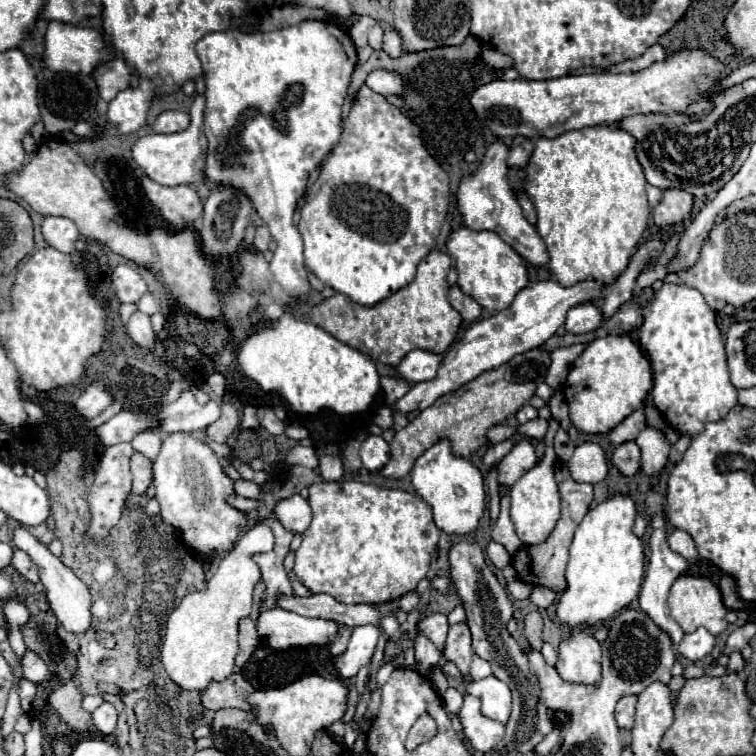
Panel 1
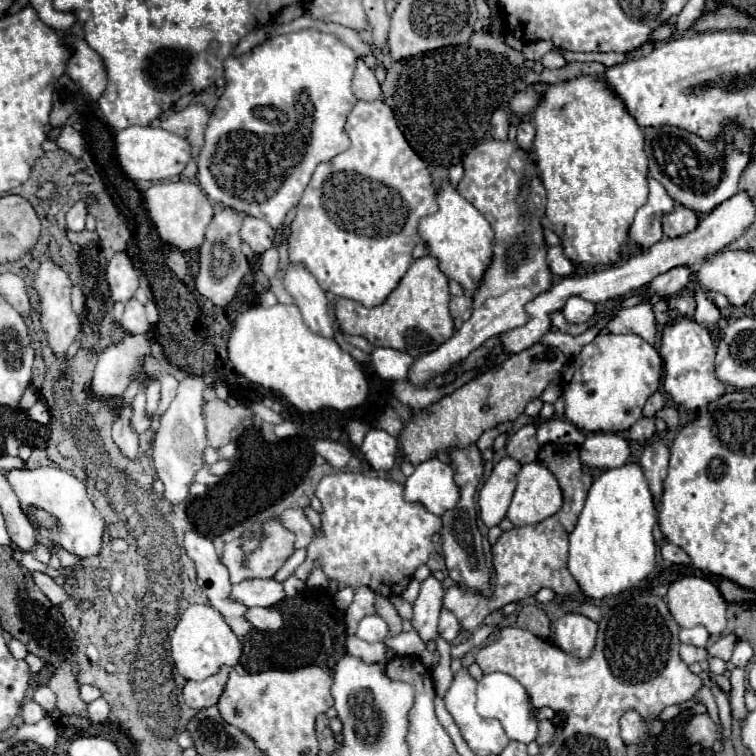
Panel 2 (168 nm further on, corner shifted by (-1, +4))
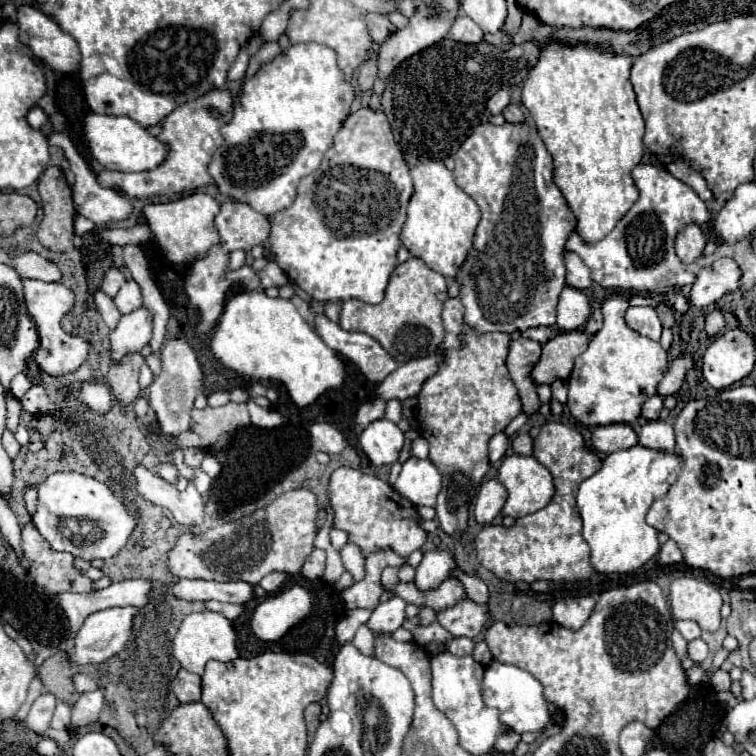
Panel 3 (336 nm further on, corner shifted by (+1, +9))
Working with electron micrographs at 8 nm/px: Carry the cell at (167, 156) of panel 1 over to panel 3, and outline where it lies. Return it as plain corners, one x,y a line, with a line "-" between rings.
88,114
84,118
84,136
88,140
92,156
108,170
116,172
146,172
154,170
168,158
168,144
152,136
144,126
134,122
128,116
106,116
106,114

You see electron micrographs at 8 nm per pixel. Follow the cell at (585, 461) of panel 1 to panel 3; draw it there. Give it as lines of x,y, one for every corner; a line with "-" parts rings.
608,424
608,426
598,426
592,432
590,442
598,454
606,456
612,454
614,450
626,450
630,446
636,446
638,438
628,424

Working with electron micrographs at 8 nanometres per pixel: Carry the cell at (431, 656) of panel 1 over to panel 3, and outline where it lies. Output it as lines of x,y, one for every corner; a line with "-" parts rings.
444,550
426,552
420,566
416,568
416,580
414,580
416,588
420,592
428,592
428,590
438,588
450,576
450,570
454,566
456,564
454,564
450,552
444,552

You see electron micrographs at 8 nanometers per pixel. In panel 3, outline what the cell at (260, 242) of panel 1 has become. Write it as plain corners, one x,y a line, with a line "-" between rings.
224,202
216,216
216,228
220,240
228,252
252,250
254,246
266,246
270,236
270,220
242,202

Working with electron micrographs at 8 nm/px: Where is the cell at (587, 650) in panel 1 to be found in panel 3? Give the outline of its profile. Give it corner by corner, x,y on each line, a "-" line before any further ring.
578,596
578,598
566,598
566,600
558,600
552,606
554,612
554,620
570,630
580,630
586,620
590,618
592,610
594,610
596,602
592,596

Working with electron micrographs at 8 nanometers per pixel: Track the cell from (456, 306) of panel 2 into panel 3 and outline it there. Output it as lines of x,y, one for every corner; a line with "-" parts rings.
448,298
444,302
444,328
446,328
446,338
440,350
446,354
442,366
438,372
428,378
418,394
418,414
416,418
420,420
422,434
430,440
430,460
438,466
442,472
442,492
438,494
438,504
436,504
436,518
440,522
440,528
446,534
464,534
468,530
468,502
472,502
474,494
478,492
478,486
488,472
488,440
502,432
520,412
522,404
518,398
518,390
508,374
506,368
506,354
508,354
508,344
510,336
502,334
502,338
478,338
476,330
466,330
464,328
464,306
460,298

